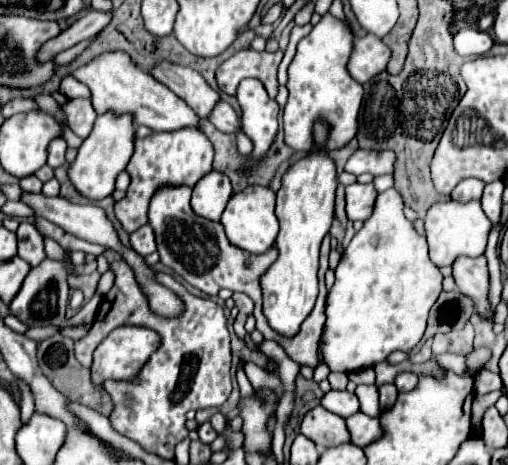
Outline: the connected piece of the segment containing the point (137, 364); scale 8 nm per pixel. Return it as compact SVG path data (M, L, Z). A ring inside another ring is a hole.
M119 327L115 329L97 349L93 355L93 369L91 379L95 385L101 385L105 379L131 379L139 373L143 363L149 359L149 355L159 347L159 335L145 327Z

